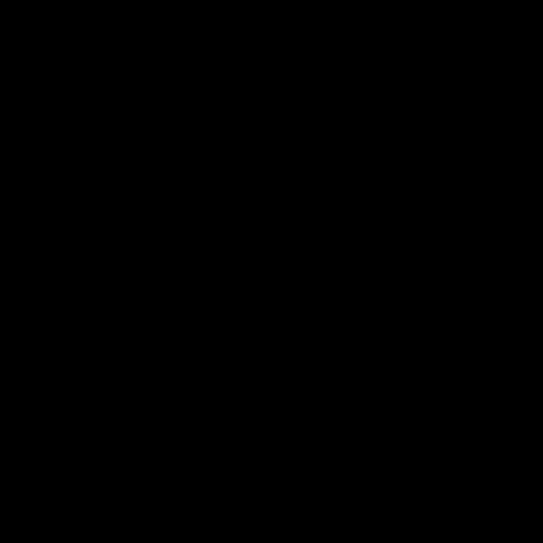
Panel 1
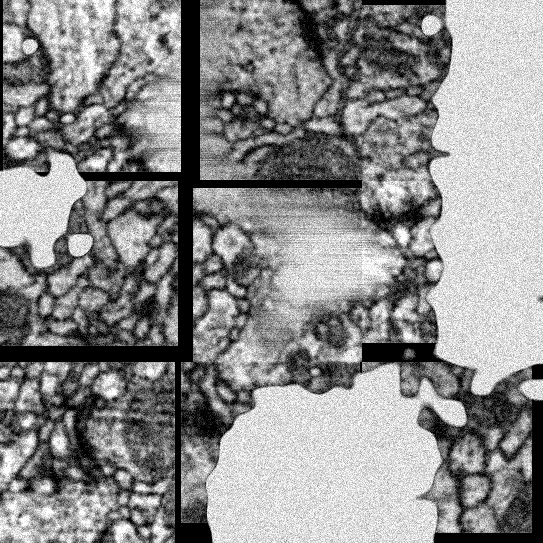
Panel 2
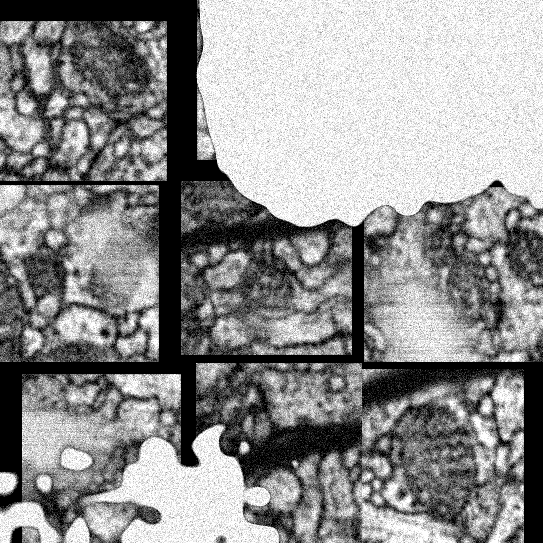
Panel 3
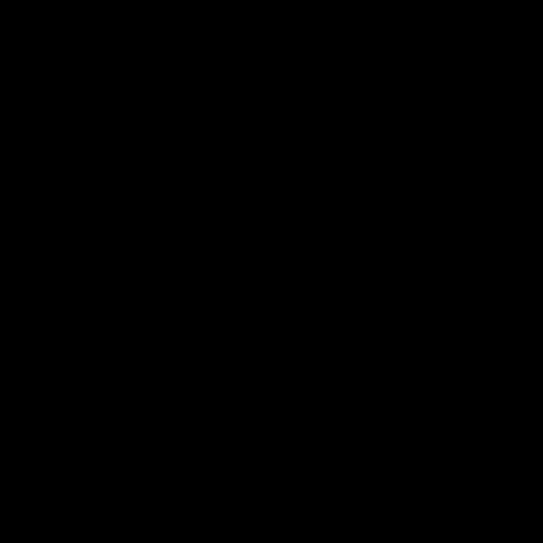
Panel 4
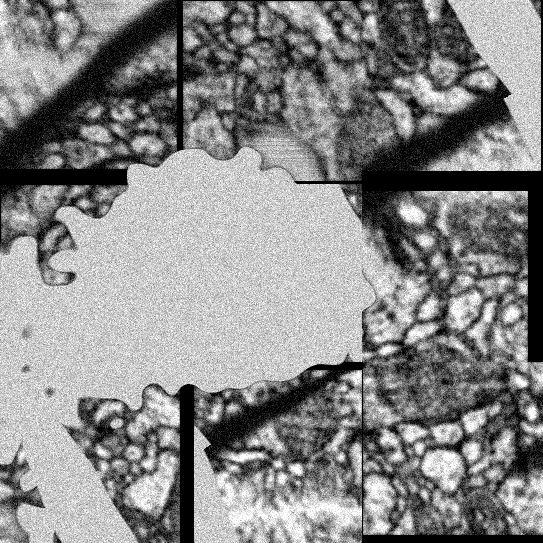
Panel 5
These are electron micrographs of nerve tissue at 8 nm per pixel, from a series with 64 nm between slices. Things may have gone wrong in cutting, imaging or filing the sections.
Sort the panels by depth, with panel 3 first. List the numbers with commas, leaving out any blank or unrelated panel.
3, 5, 2

